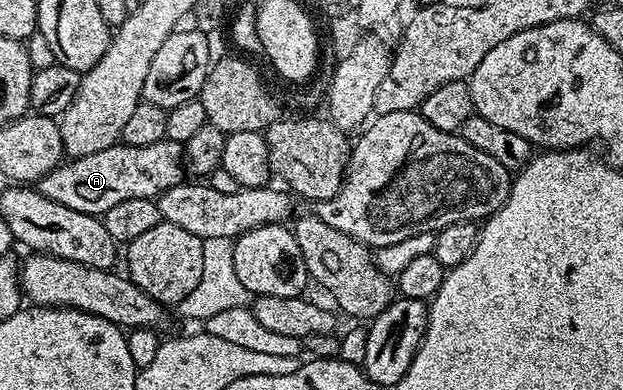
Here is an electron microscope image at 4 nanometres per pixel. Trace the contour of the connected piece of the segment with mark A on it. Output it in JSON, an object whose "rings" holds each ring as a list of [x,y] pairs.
{"rings":[[[163,139],[151,146],[127,146],[118,142],[107,146],[107,150],[98,150],[95,154],[66,159],[56,168],[52,168],[43,179],[36,181],[35,188],[41,192],[43,198],[49,198],[51,202],[60,202],[70,210],[79,210],[83,214],[100,218],[118,202],[127,202],[131,198],[154,199],[171,186],[182,183],[186,176],[187,165],[183,148],[174,140]]]}

